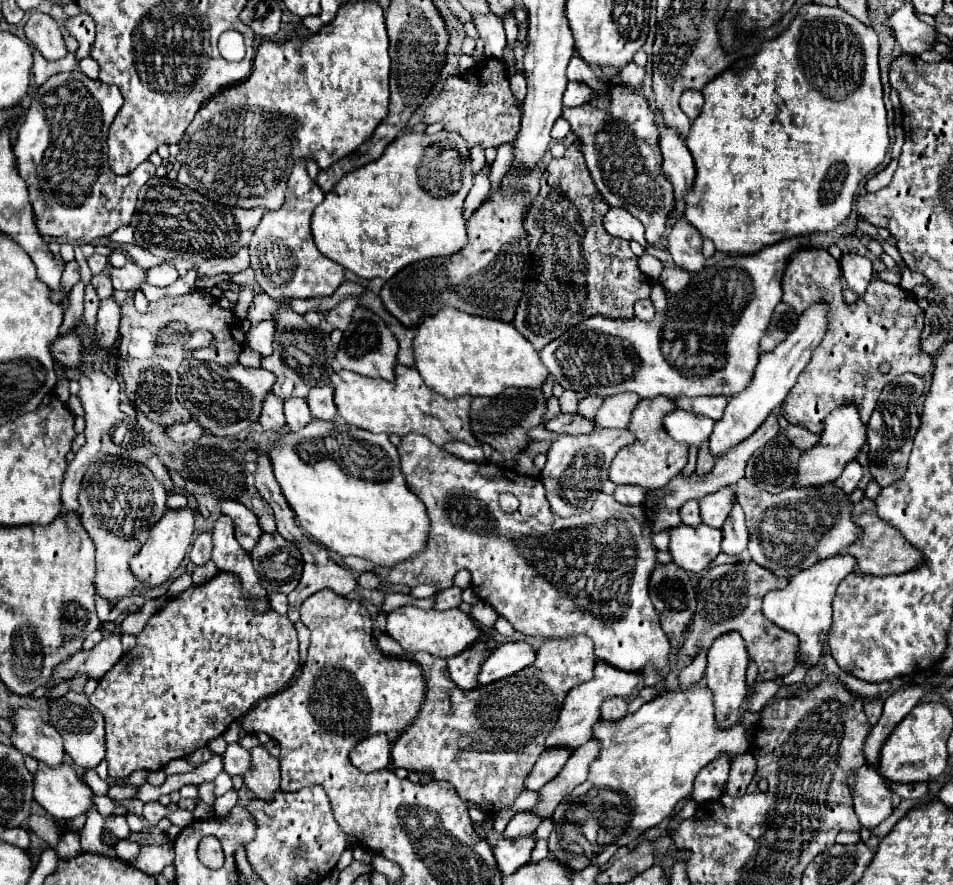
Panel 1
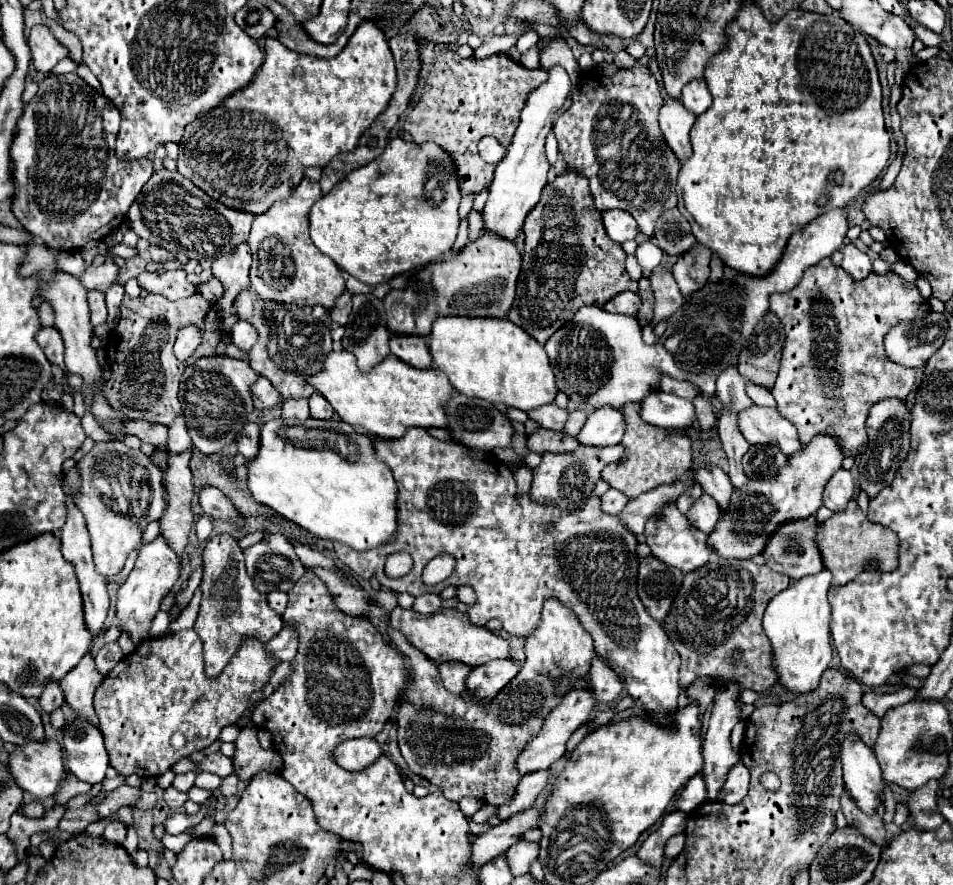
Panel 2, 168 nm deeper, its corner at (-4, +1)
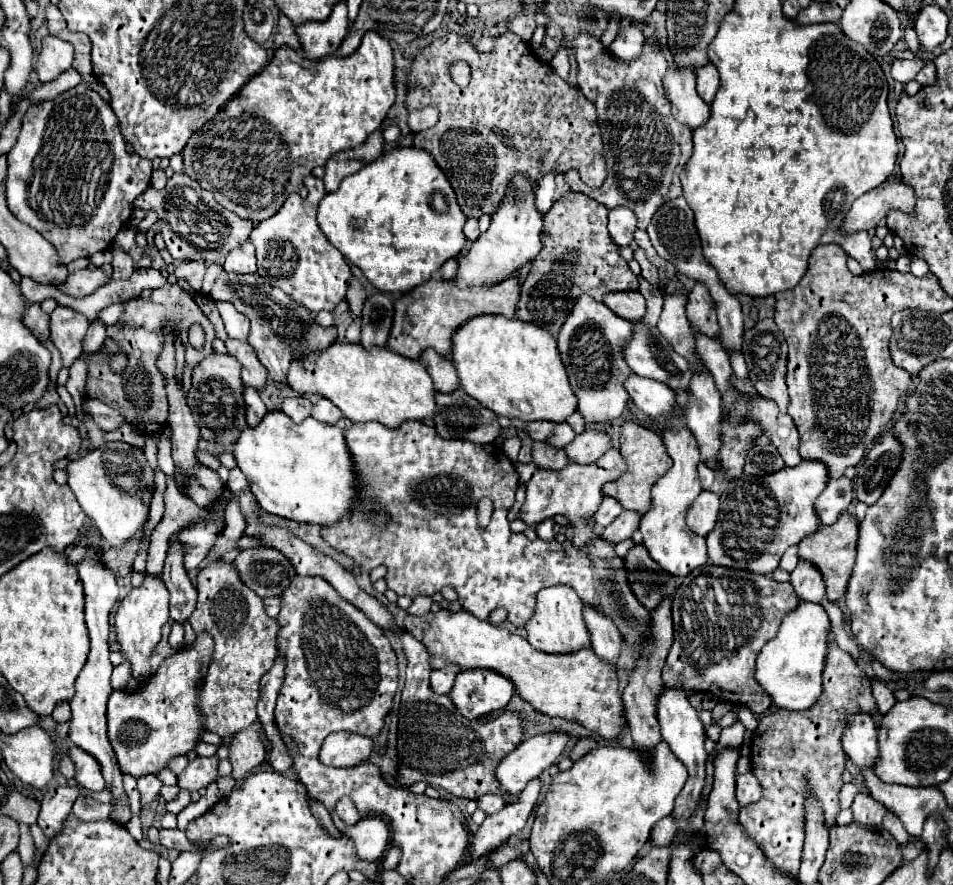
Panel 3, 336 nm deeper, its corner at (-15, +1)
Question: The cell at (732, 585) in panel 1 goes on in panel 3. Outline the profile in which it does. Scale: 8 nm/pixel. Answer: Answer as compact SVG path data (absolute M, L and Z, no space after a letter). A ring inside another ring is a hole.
M717 566L709 568L711 570L705 568L705 572L693 570L689 576L679 578L679 586L673 598L675 640L663 668L663 682L671 686L683 686L687 692L707 692L721 702L741 704L747 706L753 714L763 714L771 706L771 698L753 678L755 660L759 650L775 638L783 616L795 610L799 600L789 582L781 584L769 576L751 574L745 570L723 570Z

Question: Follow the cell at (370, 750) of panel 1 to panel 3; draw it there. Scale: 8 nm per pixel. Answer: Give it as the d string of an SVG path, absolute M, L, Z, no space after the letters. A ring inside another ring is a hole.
M335 732L325 738L319 750L319 760L325 766L351 768L367 760L369 754L371 754L371 738L351 732Z

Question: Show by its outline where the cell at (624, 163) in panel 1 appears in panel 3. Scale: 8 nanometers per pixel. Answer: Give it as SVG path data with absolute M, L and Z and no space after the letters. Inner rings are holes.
M653 32L649 38L645 38L643 52L637 60L625 62L625 60L615 58L611 54L611 50L607 50L607 46L603 46L601 40L597 40L591 34L577 34L571 42L571 50L573 50L577 64L579 64L577 86L585 94L585 98L589 98L597 106L597 112L599 112L599 128L601 128L601 136L603 136L603 144L605 144L605 158L607 158L609 170L607 170L605 184L597 190L591 190L579 178L577 170L569 170L565 174L565 182L573 192L587 194L589 198L597 200L599 204L607 206L609 210L617 208L617 206L631 208L637 216L639 230L647 228L653 214L657 212L657 208L665 200L681 196L679 172L683 170L685 162L691 158L691 150L693 150L691 130L687 130L687 126L679 126L679 122L675 122L675 118L671 114L671 106L663 94L661 80L663 80L665 70L667 70L667 60L665 60L665 54L661 50L653 50L653 44L659 44L657 32Z

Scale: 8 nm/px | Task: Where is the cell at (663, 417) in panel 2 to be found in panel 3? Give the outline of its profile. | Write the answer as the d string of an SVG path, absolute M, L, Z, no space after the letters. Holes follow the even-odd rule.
M633 374L631 378L627 378L623 386L631 400L635 402L635 406L643 410L647 416L665 418L675 408L675 392L663 382Z

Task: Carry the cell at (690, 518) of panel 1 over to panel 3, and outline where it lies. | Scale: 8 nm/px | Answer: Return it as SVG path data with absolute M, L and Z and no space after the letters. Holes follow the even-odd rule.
M699 462L699 478L701 478L701 484L705 490L711 488L713 480L715 480L715 470L711 470L709 466L703 466L703 462Z

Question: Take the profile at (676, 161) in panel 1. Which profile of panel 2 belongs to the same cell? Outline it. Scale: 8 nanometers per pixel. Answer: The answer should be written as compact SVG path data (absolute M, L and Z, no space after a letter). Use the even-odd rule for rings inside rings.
M666 100L660 110L662 134L680 162L686 162L692 156L690 130L694 126L694 120L696 116L690 114L678 100Z

